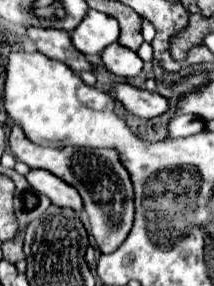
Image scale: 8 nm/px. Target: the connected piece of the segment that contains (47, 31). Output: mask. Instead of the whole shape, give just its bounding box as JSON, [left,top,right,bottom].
[27,26,93,72]

